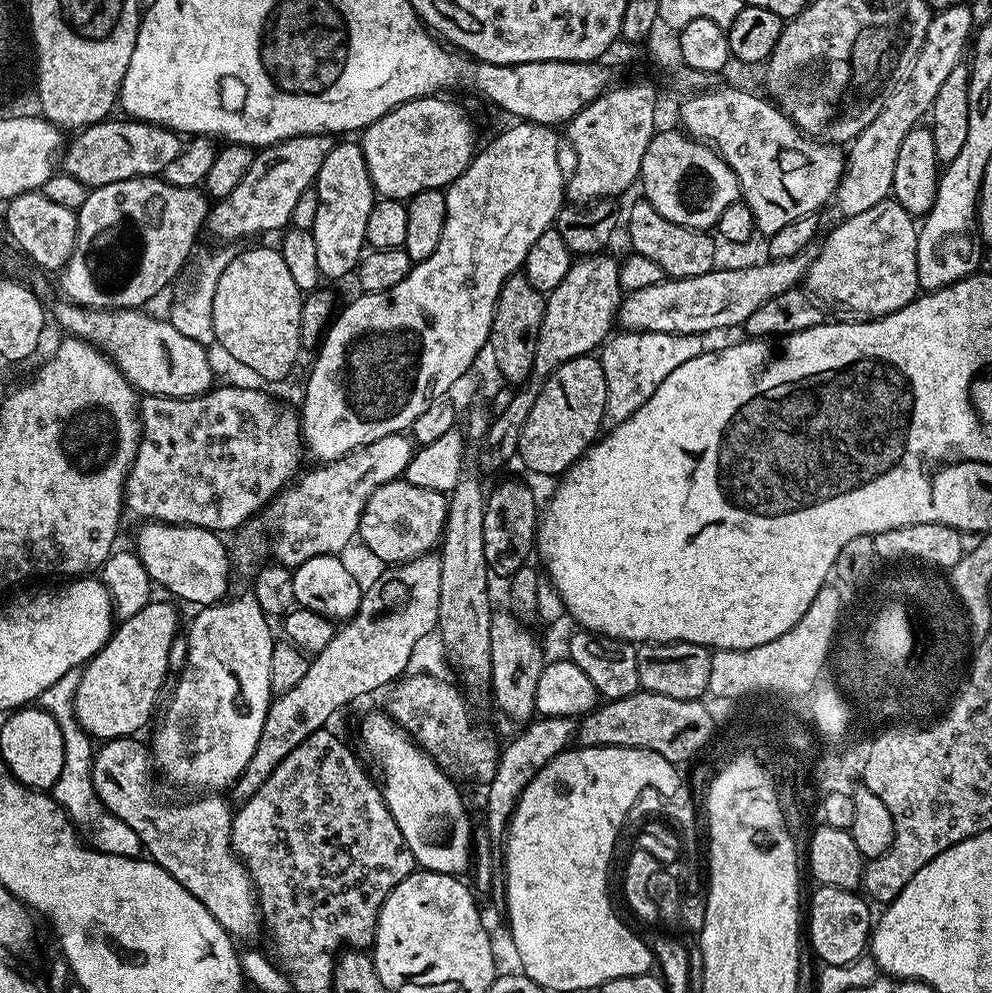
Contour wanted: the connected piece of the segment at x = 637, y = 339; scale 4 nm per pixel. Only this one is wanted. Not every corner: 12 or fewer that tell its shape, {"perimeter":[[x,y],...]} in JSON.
{"perimeter":[[621,331],[599,349],[609,425],[626,422],[700,335]]}

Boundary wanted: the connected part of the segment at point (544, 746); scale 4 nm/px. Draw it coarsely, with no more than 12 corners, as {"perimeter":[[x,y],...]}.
{"perimeter":[[545,716],[500,751],[486,831],[500,846],[522,790],[573,743],[577,721]]}

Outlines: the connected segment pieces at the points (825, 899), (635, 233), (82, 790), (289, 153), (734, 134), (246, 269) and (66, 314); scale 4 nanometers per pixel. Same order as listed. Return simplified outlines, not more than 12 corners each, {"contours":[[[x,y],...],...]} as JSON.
{"contours":[[[815,889],[806,912],[811,950],[827,964],[865,955],[874,927],[869,901]],[[647,200],[628,212],[632,252],[668,278],[717,267],[707,231],[662,218]],[[68,671],[37,705],[59,724],[61,773],[50,794],[91,845],[137,857],[134,830],[93,789],[94,742],[73,712],[81,671]],[[298,134],[257,151],[211,205],[220,242],[287,229],[333,137]],[[714,87],[682,128],[715,148],[767,238],[819,213],[845,153],[771,99]],[[275,247],[237,251],[212,329],[269,382],[302,355],[302,293]],[[60,302],[95,345],[144,396],[213,387],[207,347],[143,309]]]}

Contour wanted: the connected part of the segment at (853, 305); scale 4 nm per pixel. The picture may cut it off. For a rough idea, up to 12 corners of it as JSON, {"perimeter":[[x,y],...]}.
{"perimeter":[[891,198],[839,221],[806,288],[844,322],[921,291],[917,221]]}

